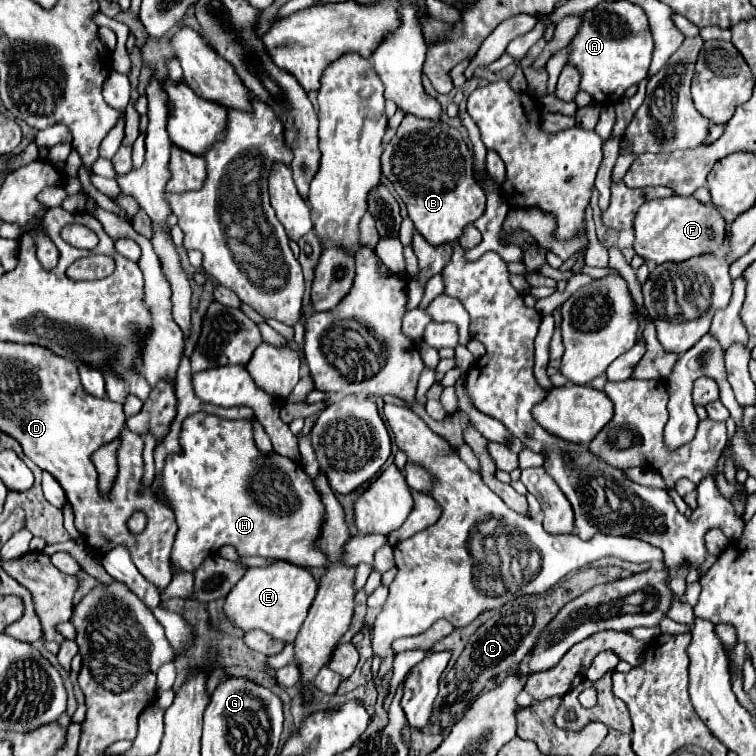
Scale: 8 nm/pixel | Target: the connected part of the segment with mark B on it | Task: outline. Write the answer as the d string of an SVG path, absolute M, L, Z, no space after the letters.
M406 115L382 153L382 173L392 181L396 193L408 207L416 231L430 245L454 243L464 227L484 215L486 197L478 187L472 169L472 151L458 129L442 121L416 119Z

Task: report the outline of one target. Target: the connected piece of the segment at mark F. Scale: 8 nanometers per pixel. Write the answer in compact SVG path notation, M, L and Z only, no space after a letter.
M664 197L646 201L634 219L634 251L646 261L666 263L666 261L686 261L698 255L716 253L726 239L726 219L714 205L702 205L696 197Z

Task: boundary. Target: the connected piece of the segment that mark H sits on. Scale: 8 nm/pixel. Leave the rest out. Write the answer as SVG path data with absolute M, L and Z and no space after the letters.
M190 415L182 421L180 447L180 453L166 457L164 471L152 481L154 497L158 501L162 497L178 521L170 555L170 565L176 567L172 573L194 573L222 545L236 547L240 557L274 557L304 567L328 563L326 553L318 547L326 521L320 495L300 463L276 451L260 453L250 421Z

